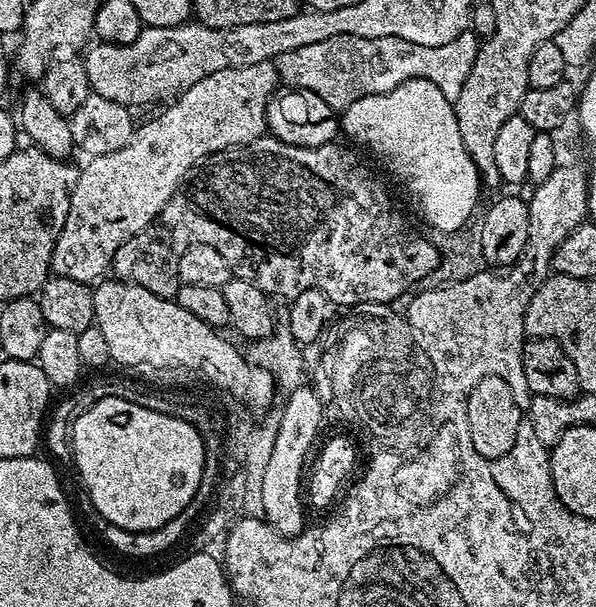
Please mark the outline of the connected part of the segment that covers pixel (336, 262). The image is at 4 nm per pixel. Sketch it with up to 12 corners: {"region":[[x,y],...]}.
{"region":[[339,142],[214,152],[111,260],[174,297],[189,247],[268,297],[367,306]]}

